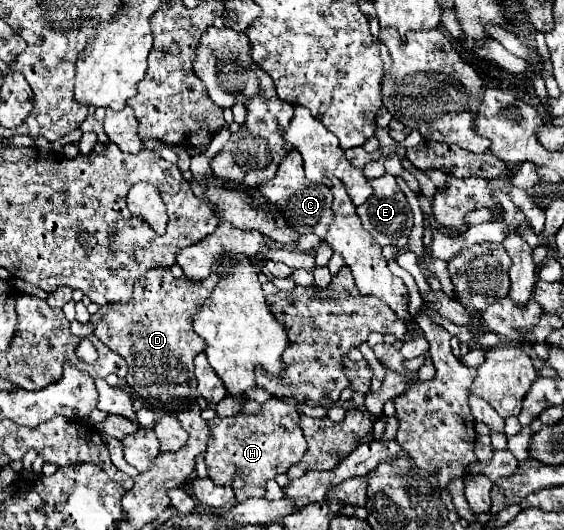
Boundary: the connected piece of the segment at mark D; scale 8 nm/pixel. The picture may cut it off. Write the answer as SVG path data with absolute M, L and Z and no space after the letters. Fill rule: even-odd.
M157 267L147 271L133 289L133 295L125 303L109 303L99 307L99 311L91 317L91 323L95 325L95 335L115 353L119 353L129 369L135 369L133 373L133 391L143 399L145 407L151 411L163 411L169 415L175 415L183 409L187 401L195 401L195 389L197 389L197 379L195 379L195 365L193 359L197 353L205 349L203 339L193 331L193 315L197 313L197 307L201 305L201 299L207 299L217 283L217 277L211 275L203 281L191 281L189 277L173 277L173 273L167 267Z

